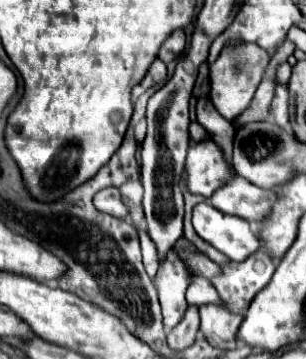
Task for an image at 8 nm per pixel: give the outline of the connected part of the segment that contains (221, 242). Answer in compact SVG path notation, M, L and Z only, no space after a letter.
M207 201L193 207L193 227L199 237L209 241L231 261L243 261L259 249L259 239L245 219L219 213Z

